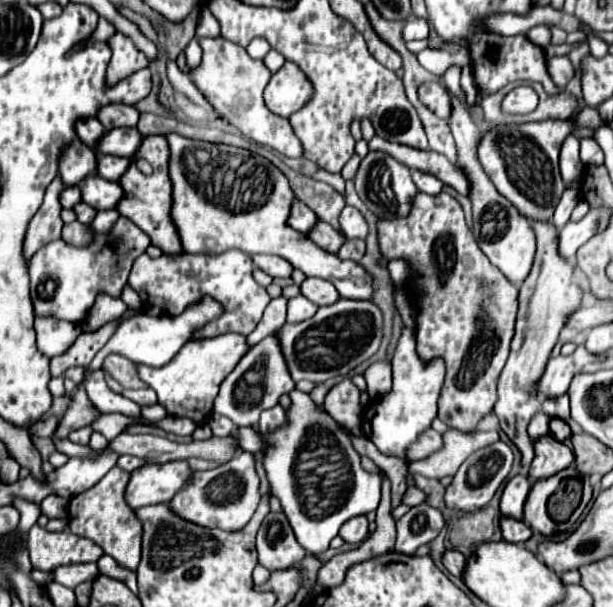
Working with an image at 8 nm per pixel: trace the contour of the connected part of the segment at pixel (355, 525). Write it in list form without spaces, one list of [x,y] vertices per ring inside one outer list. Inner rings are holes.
[[[354,517],[350,519],[346,525],[342,525],[340,529],[340,537],[346,541],[346,543],[362,543],[366,537],[368,537],[368,519],[366,517]]]

